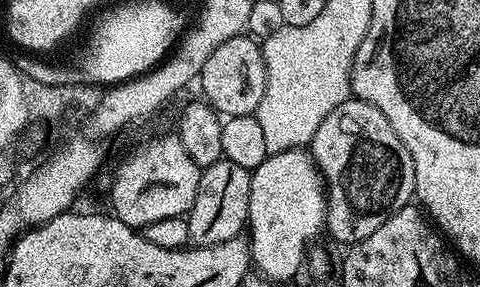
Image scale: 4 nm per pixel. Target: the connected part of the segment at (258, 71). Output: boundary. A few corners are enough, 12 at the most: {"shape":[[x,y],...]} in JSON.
{"shape":[[258,39],[213,52],[202,99],[220,116],[253,116],[267,89]]}

